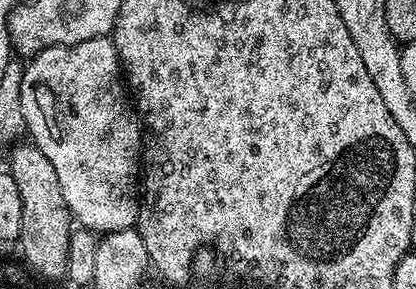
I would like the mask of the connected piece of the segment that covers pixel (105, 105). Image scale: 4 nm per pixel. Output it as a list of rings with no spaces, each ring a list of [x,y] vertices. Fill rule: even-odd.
[[[101,36],[100,38],[92,38],[88,42],[80,42],[79,44],[68,44],[60,48],[46,48],[45,50],[43,50],[43,52],[38,53],[37,56],[33,57],[33,59],[31,59],[29,63],[25,65],[24,74],[25,76],[23,77],[23,107],[28,132],[30,128],[31,134],[34,135],[31,136],[33,143],[37,144],[38,148],[46,155],[46,157],[48,158],[48,162],[52,162],[52,167],[56,170],[56,178],[60,178],[60,186],[64,190],[64,202],[68,202],[71,216],[74,217],[75,221],[77,221],[77,223],[81,225],[83,229],[89,230],[95,234],[119,232],[120,230],[124,230],[125,228],[134,228],[135,225],[138,224],[138,206],[140,203],[140,161],[143,159],[144,156],[144,132],[143,129],[140,127],[139,117],[136,115],[135,109],[132,107],[131,97],[130,100],[128,97],[126,97],[126,92],[128,93],[128,88],[127,85],[124,83],[124,68],[119,61],[118,51],[116,50],[113,39],[111,39],[110,36]]]

